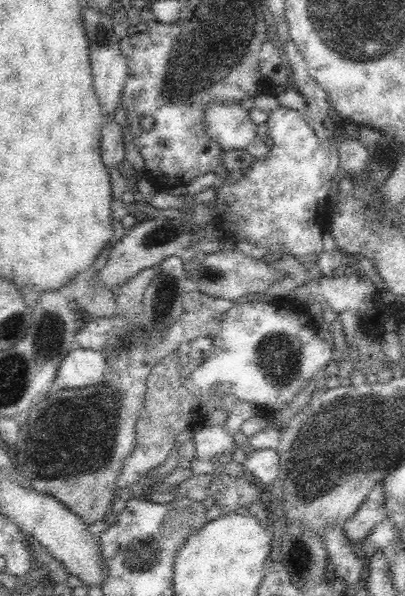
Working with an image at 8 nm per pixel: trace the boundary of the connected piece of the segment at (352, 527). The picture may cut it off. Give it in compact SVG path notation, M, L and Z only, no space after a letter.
M383 483L374 484L363 504L345 521L346 537L352 544L363 542L386 517Z

